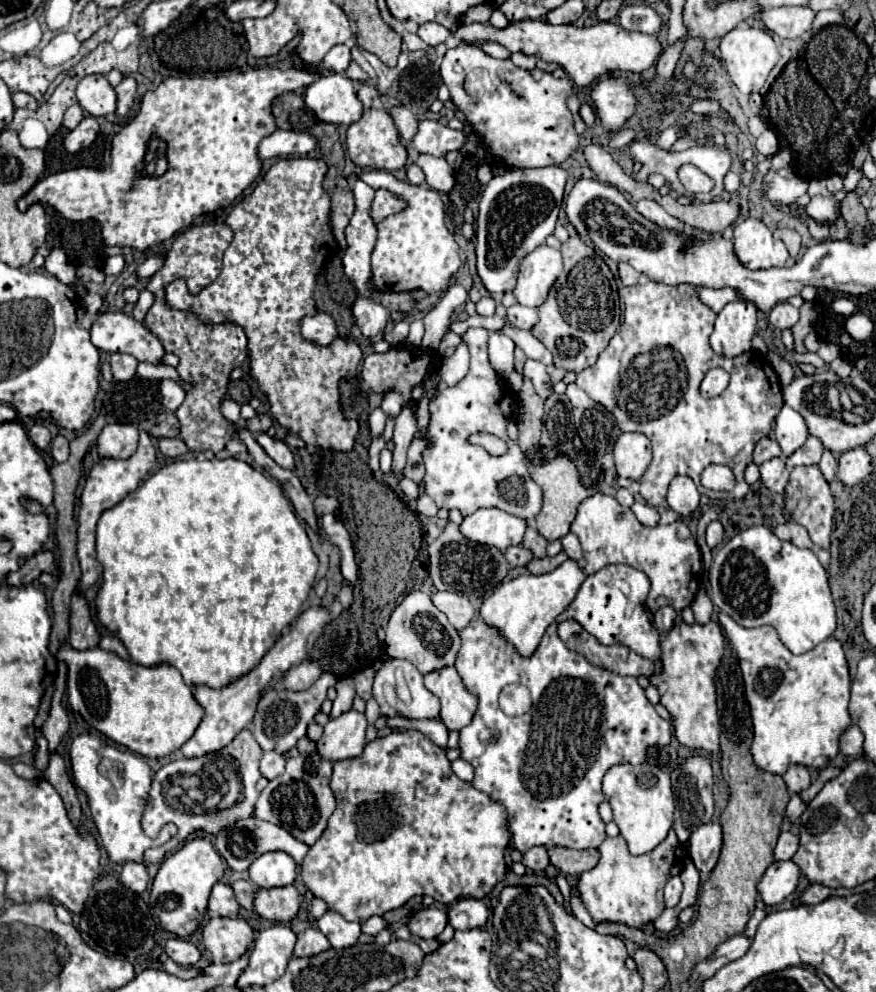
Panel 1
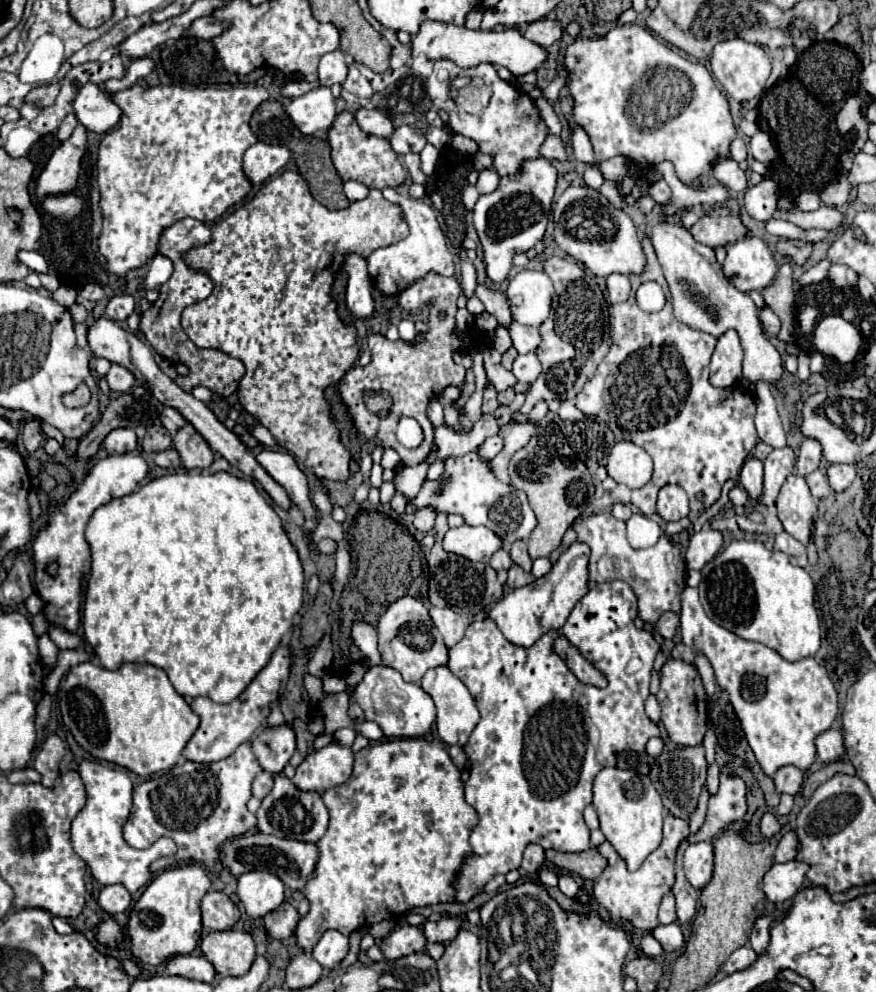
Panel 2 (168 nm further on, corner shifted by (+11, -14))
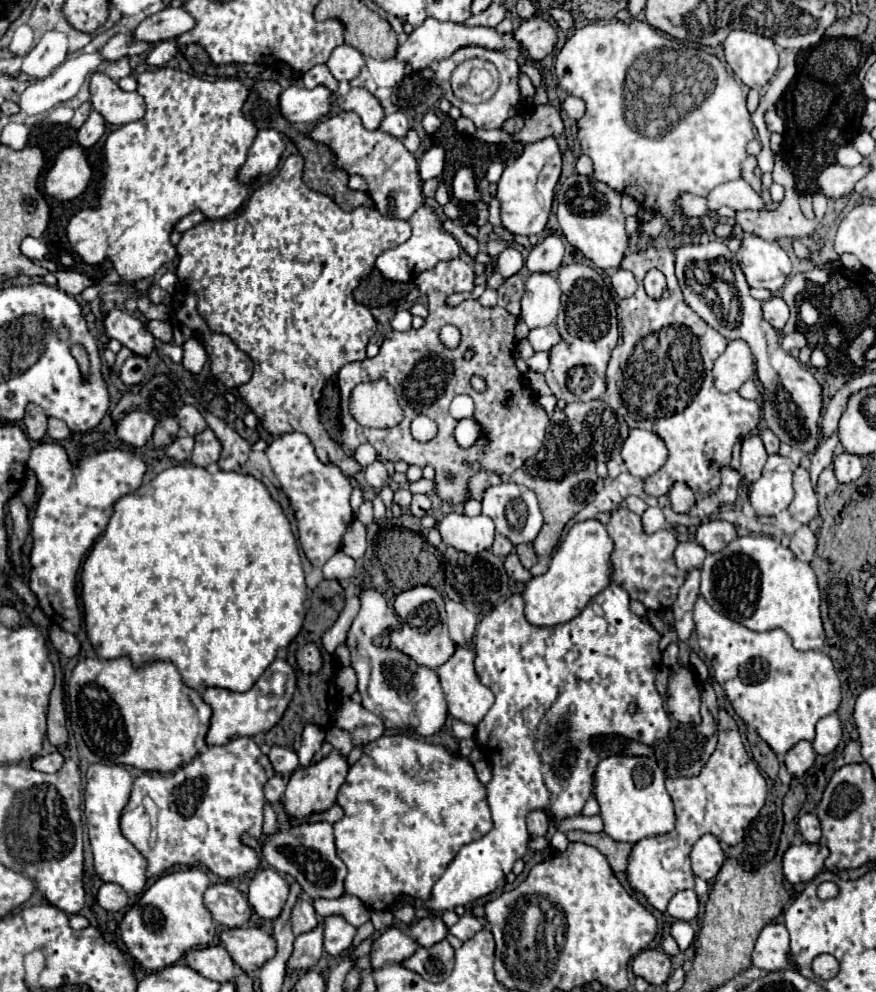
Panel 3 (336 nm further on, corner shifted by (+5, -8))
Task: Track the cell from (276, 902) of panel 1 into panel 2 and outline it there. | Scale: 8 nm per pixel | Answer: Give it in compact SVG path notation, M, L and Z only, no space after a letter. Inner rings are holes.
M282 902L280 908L268 912L262 920L264 920L264 926L266 926L266 932L272 936L272 938L278 938L278 940L284 940L288 938L296 924L298 924L298 912L292 904L288 902Z

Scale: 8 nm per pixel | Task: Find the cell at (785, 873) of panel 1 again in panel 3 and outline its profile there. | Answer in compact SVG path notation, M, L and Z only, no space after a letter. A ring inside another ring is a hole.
M796 842L784 854L784 878L790 884L810 882L824 870L824 860L828 858L828 848L822 844Z

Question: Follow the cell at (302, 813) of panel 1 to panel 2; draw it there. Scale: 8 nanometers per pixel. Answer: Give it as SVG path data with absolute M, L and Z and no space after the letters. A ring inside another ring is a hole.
M284 774L274 776L272 792L262 800L262 806L256 812L258 830L278 838L294 838L298 842L318 842L328 828L328 810L322 804L318 792L304 792L292 784Z

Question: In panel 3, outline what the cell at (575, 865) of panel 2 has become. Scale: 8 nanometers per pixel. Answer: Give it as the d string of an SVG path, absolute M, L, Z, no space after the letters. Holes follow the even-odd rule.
M572 830L568 832L568 840L570 842L584 842L584 844L590 844L590 846L596 846L602 854L608 856L608 862L612 866L612 870L616 872L616 876L624 880L624 874L626 874L626 866L628 866L628 856L632 852L632 844L620 844L616 840L612 840L606 832L584 832L584 830Z

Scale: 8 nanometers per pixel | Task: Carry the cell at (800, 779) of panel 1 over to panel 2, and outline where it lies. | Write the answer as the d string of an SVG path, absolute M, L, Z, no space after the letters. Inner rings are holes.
M784 766L774 774L774 786L780 794L796 794L802 788L804 772L794 766Z

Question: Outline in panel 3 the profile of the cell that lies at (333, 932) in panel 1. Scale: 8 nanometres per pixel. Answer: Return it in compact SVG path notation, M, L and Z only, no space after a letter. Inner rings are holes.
M326 916L324 918L324 950L330 956L340 956L342 950L352 946L352 938L356 934L356 928L348 924L340 916Z

